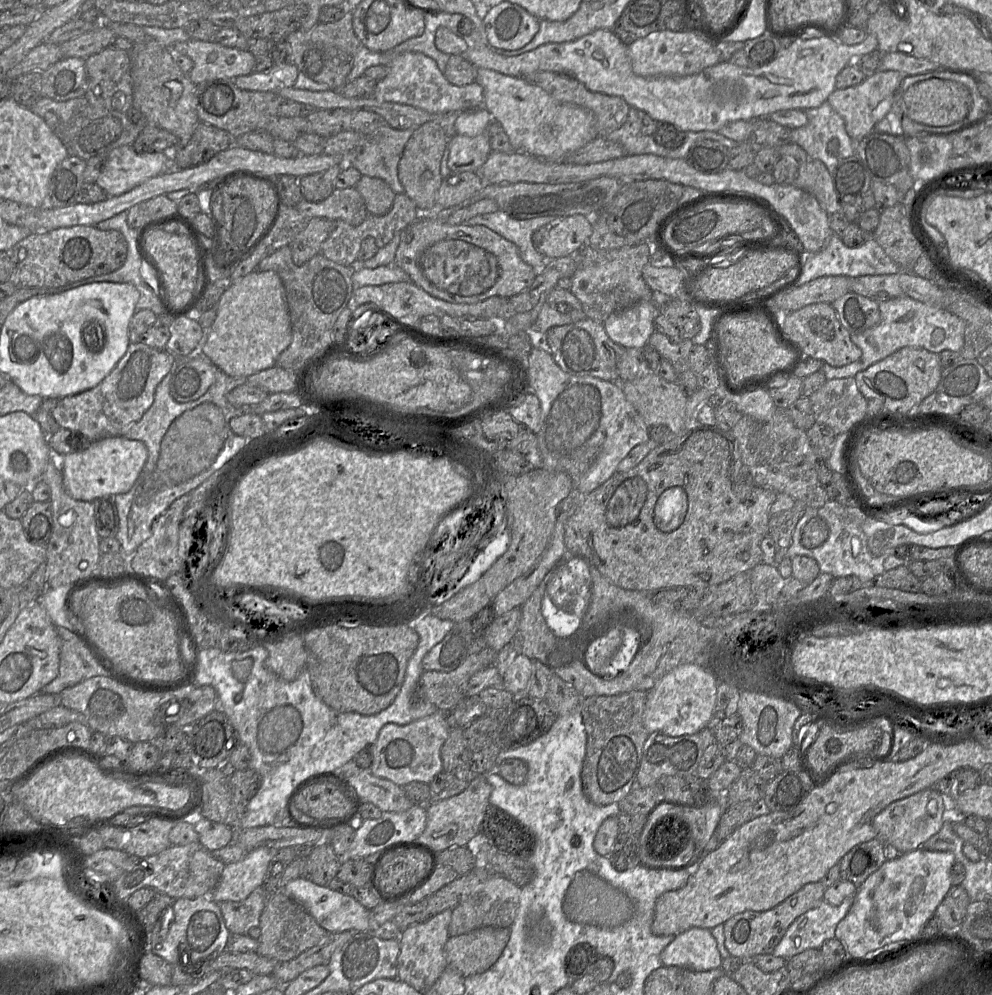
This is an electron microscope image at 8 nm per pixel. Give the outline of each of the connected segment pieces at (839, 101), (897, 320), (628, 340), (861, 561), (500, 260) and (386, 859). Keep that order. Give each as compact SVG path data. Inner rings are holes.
M876 71L859 84L843 89L835 89L827 101L844 119L848 135L858 141L874 130L876 122L882 119L890 110L894 101L894 93L904 79L904 73L899 71Z
M908 296L880 300L878 303L880 322L862 333L850 333L851 341L862 351L860 359L842 367L823 363L822 372L826 380L854 377L858 372L904 347L923 348L936 354L944 350L961 352L964 346L965 322L958 316L942 307L927 305Z
M641 301L611 314L603 323L609 338L624 348L643 349L654 332L656 304Z
M829 499L824 506L817 510L807 508L793 530L791 544L787 549L786 557L792 559L795 556L808 556L817 561L821 573L831 574L834 578L856 576L864 583L864 586L875 586L873 585L873 578L884 571L906 565L908 559L902 559L895 554L874 556L868 548L866 535L859 523L848 517L846 507L836 502L831 502ZM816 515L826 522L829 528L829 536L820 546L812 549L805 548L801 544L802 529Z
M421 217L400 234L394 263L408 274L408 280L433 297L453 303L475 303L493 296L512 297L529 287L536 271L520 256L518 247L482 225L450 225L443 218Z
M400 848L383 857L375 882L385 894L402 894L425 878L433 867L428 854L417 849Z

